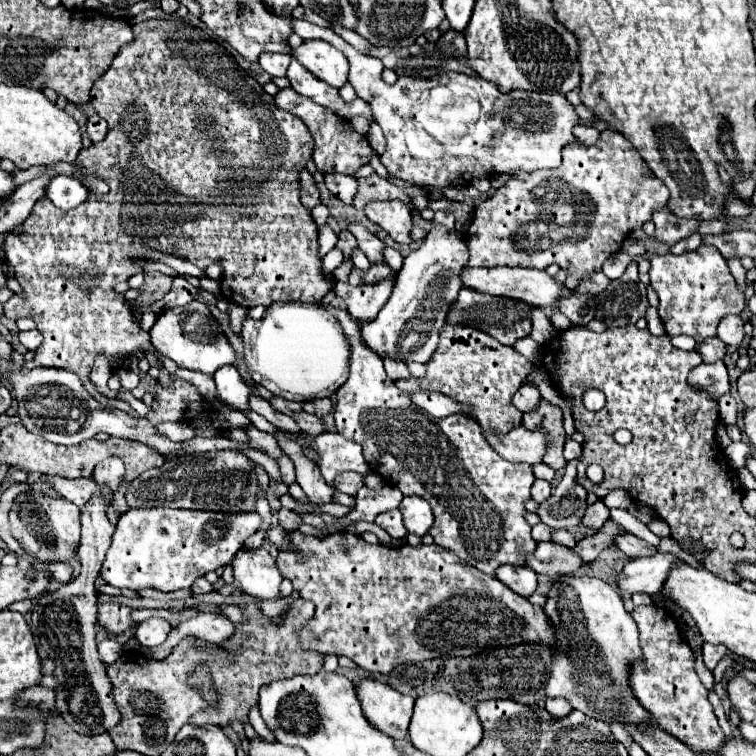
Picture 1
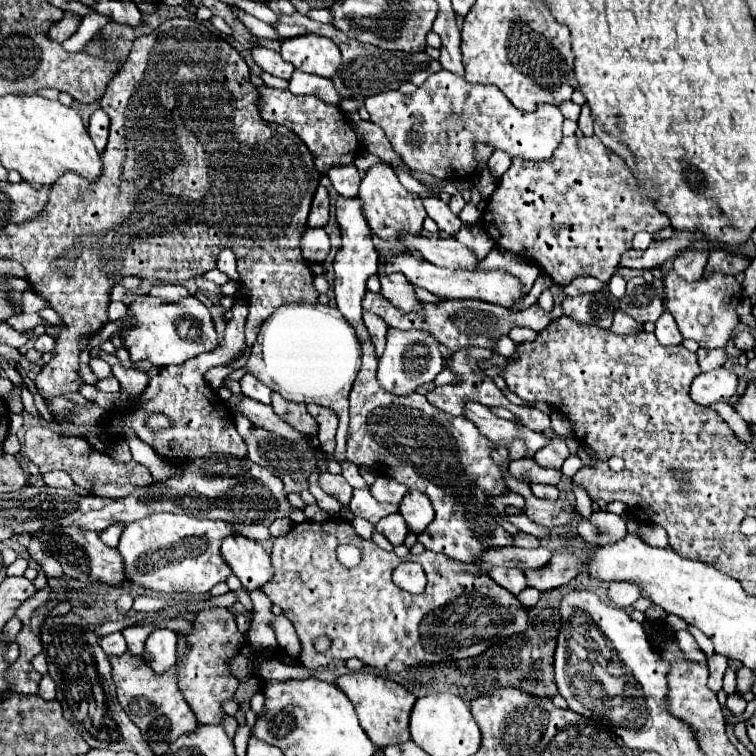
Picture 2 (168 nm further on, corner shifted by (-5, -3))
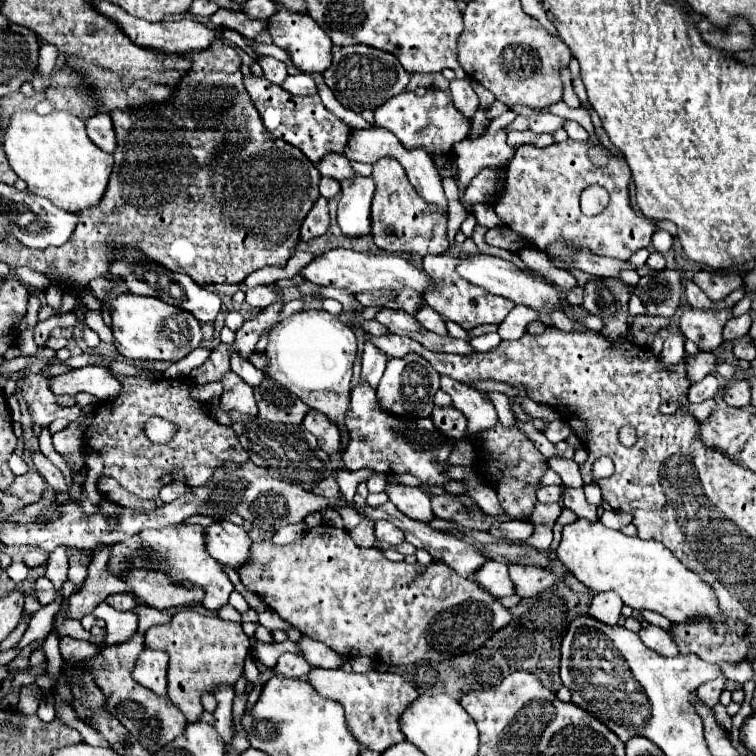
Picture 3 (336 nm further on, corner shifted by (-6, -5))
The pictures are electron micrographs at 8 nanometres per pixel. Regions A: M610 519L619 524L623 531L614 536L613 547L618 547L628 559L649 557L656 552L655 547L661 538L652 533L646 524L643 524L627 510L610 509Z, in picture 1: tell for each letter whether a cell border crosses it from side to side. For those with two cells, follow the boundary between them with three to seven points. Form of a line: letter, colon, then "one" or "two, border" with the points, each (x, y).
A: two, border (623, 530), (629, 531), (655, 545)

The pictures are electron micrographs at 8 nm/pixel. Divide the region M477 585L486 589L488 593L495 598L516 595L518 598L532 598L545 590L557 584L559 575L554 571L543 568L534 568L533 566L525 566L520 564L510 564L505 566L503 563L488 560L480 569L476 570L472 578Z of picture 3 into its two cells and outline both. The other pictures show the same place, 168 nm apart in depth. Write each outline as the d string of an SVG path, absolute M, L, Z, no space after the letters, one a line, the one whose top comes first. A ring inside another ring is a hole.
M492 560L486 561L484 565L480 566L480 569L476 570L472 579L495 598L515 594L508 567L503 563Z
M520 564L507 565L514 593L518 598L532 598L557 584L559 575L554 571Z

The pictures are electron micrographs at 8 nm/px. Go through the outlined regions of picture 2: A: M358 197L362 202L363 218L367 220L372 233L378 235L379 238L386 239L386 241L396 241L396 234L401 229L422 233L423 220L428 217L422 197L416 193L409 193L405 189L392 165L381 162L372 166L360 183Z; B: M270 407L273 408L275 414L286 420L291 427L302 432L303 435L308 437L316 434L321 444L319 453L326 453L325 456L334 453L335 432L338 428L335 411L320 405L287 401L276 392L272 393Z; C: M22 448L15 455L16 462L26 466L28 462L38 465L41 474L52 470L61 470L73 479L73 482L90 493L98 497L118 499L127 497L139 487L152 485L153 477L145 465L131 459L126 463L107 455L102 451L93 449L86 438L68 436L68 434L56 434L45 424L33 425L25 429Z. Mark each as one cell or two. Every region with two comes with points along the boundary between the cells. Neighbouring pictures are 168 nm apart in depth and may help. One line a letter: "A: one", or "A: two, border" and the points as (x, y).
A: one
B: two, border (307, 405), (307, 411), (318, 425), (317, 433)
C: one

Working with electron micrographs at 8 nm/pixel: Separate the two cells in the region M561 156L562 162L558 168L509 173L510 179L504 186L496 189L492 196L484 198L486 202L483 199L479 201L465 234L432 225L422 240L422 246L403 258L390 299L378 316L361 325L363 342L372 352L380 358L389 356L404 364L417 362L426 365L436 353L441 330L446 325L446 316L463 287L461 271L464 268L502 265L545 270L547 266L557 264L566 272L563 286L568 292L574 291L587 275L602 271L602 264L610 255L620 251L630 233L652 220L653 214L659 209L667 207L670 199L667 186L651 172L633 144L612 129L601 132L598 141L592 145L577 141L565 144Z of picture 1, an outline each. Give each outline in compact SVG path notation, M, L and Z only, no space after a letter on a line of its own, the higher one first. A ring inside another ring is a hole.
M605 129L601 132L598 141L592 145L583 145L577 141L569 142L565 144L561 152L562 162L558 168L554 169L541 169L541 171L523 172L512 171L510 179L504 186L496 189L496 192L490 197L484 198L479 201L476 208L473 211L472 218L468 225L467 231L464 234L466 245L469 250L469 261L467 267L485 267L492 268L497 266L521 266L524 268L534 268L537 270L545 270L547 266L551 264L557 264L560 269L566 272L566 280L564 280L563 286L567 288L567 291L574 291L578 283L581 283L582 279L585 279L587 275L594 272L602 271L602 264L609 258L610 255L614 255L620 251L623 242L627 239L627 236L634 232L637 228L642 228L642 225L649 220L652 220L653 214L659 212L659 209L667 207L670 199L670 192L664 183L660 179L656 178L655 174L651 172L650 167L644 161L642 156L639 156L638 150L634 148L633 144L626 140L625 136L612 130Z
M433 224L421 245L418 250L403 258L390 299L378 316L361 325L363 342L380 358L389 356L404 364L417 362L426 365L430 362L436 353L449 309L463 287L461 271L467 267L469 261L464 234Z

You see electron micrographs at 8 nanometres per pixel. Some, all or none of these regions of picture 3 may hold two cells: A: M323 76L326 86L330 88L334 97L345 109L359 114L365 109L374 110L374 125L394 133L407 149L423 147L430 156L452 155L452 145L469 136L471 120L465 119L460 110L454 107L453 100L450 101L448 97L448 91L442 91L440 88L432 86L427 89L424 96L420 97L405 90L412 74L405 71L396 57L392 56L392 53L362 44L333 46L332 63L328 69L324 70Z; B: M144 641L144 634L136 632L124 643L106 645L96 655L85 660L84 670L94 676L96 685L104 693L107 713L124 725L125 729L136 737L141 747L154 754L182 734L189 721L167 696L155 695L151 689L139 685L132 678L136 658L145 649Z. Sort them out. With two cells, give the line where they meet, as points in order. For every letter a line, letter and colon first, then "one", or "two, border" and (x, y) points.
A: two, border (405, 90), (391, 96), (374, 110)
B: one

